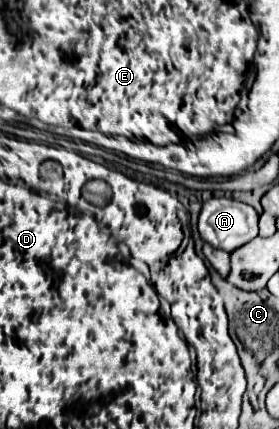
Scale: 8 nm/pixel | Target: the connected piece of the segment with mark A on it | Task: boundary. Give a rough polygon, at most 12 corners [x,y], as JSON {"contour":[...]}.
{"contour":[[211,198],[199,234],[227,252],[257,236],[259,214],[233,198]]}

